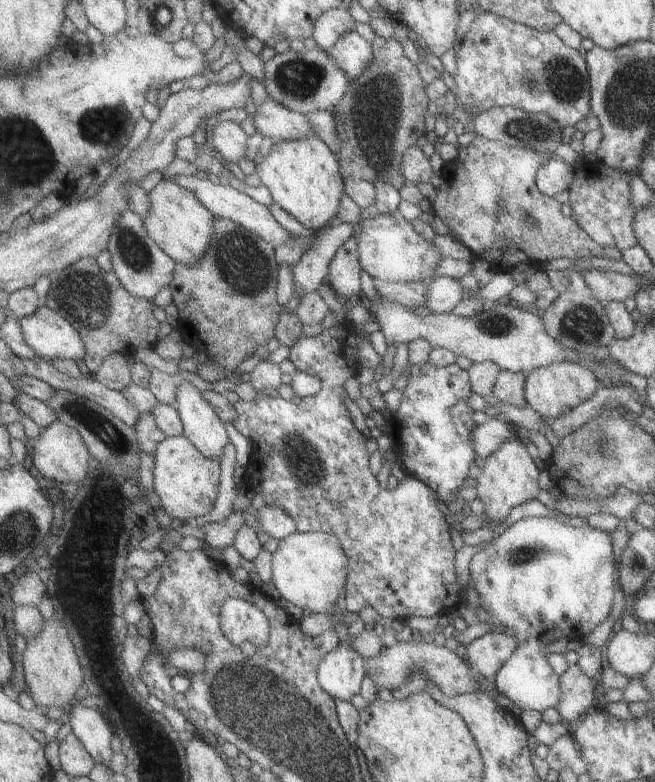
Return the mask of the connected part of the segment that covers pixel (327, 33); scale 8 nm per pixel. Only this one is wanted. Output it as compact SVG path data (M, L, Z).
M346 6L329 10L315 24L313 38L318 46L329 51L344 35L356 31L356 18Z

